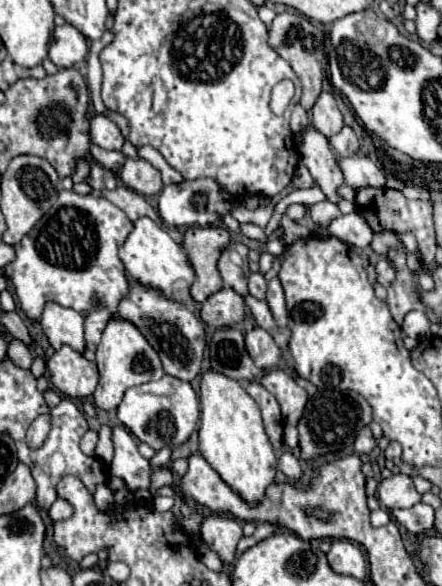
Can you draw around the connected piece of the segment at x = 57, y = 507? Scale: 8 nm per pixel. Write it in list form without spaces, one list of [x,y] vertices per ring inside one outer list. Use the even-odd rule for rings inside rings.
[[[56,500],[54,504],[52,504],[52,508],[50,508],[50,518],[54,520],[54,522],[60,522],[60,520],[66,520],[66,518],[70,518],[72,516],[72,506],[66,502],[66,500]]]

